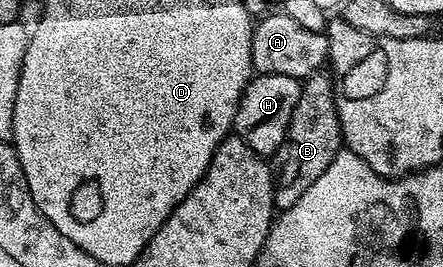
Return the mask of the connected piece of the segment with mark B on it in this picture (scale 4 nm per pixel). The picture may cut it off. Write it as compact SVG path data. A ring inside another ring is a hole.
M320 72L311 75L302 83L303 91L297 100L297 108L293 108L293 120L289 120L289 128L279 151L273 156L273 177L275 180L275 209L282 212L293 208L309 187L333 164L344 145L339 110L335 107L335 87L330 77Z

